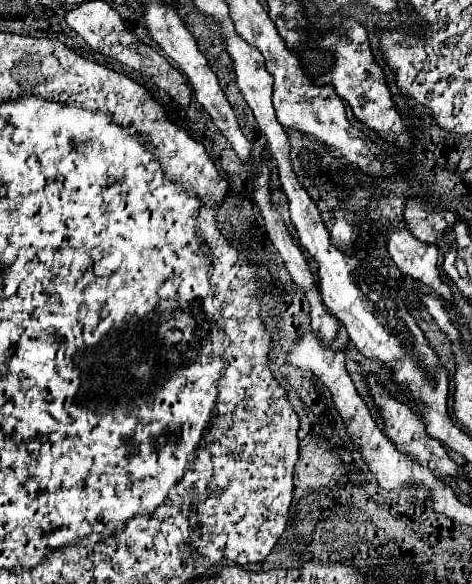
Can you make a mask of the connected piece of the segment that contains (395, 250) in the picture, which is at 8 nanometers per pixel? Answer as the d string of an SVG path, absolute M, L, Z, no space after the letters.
M407 227L397 231L385 231L387 253L405 277L411 277L423 285L429 285L443 301L453 303L453 295L447 283L439 275L439 251L435 245L421 243L411 235Z

